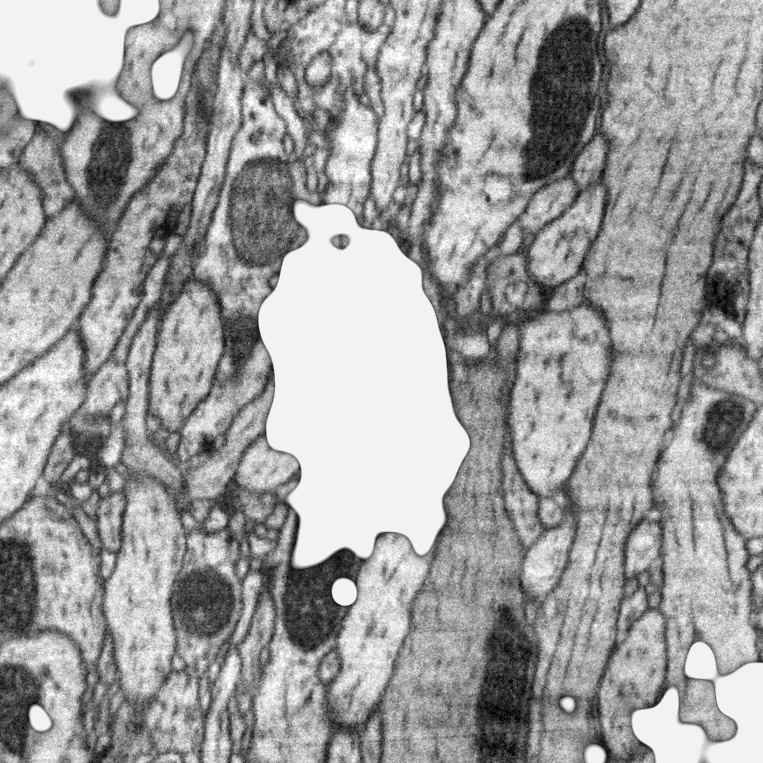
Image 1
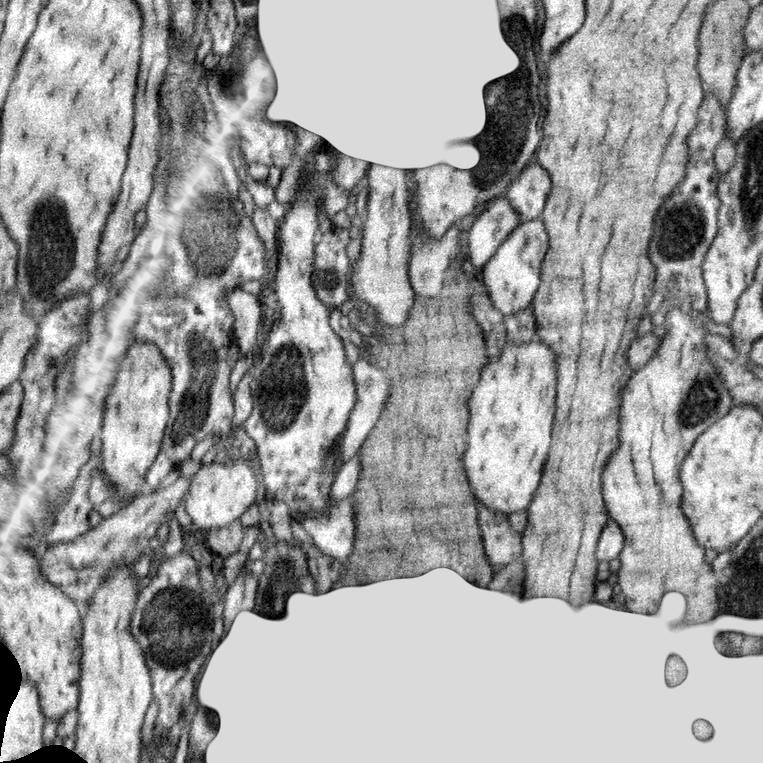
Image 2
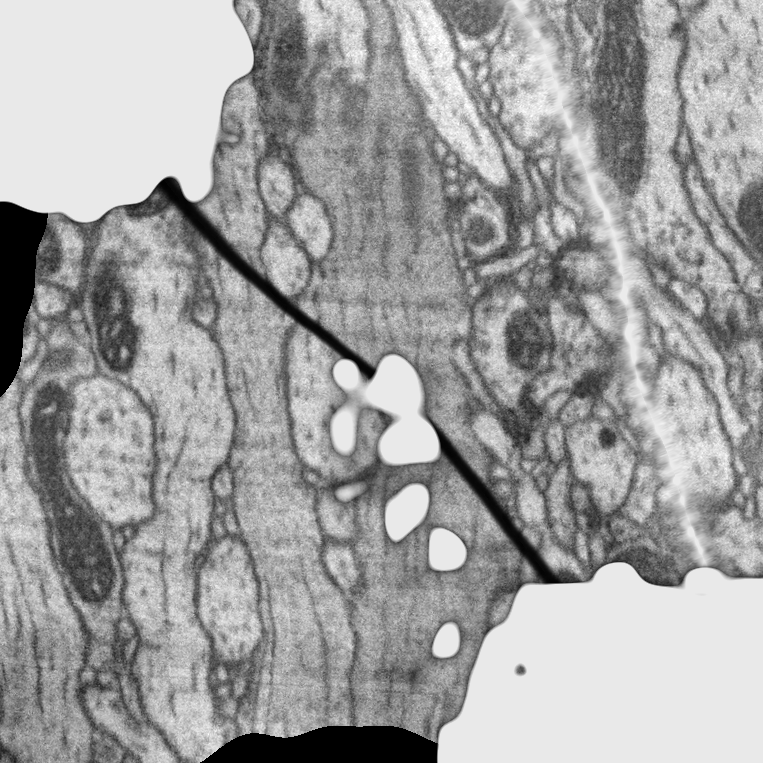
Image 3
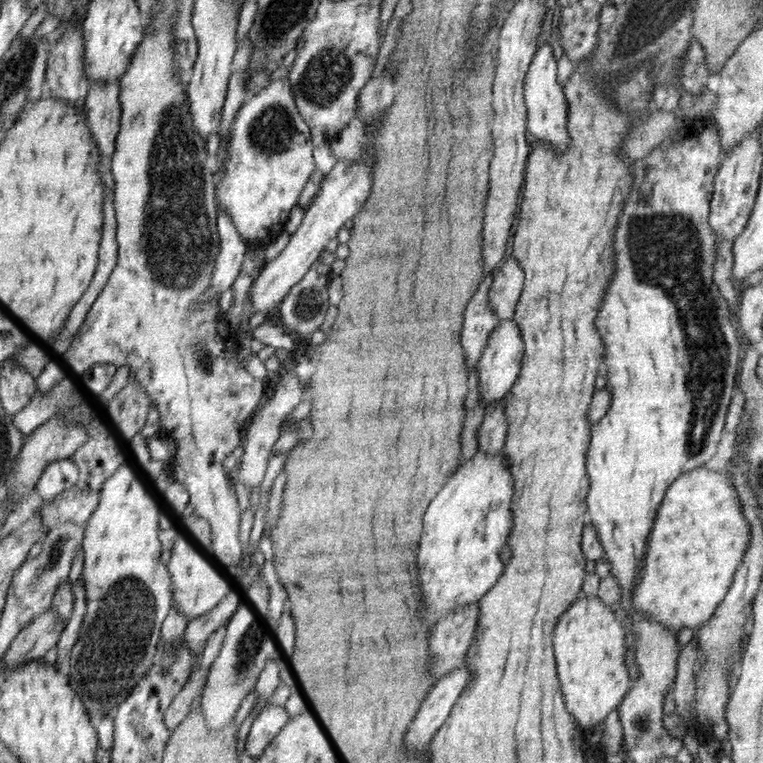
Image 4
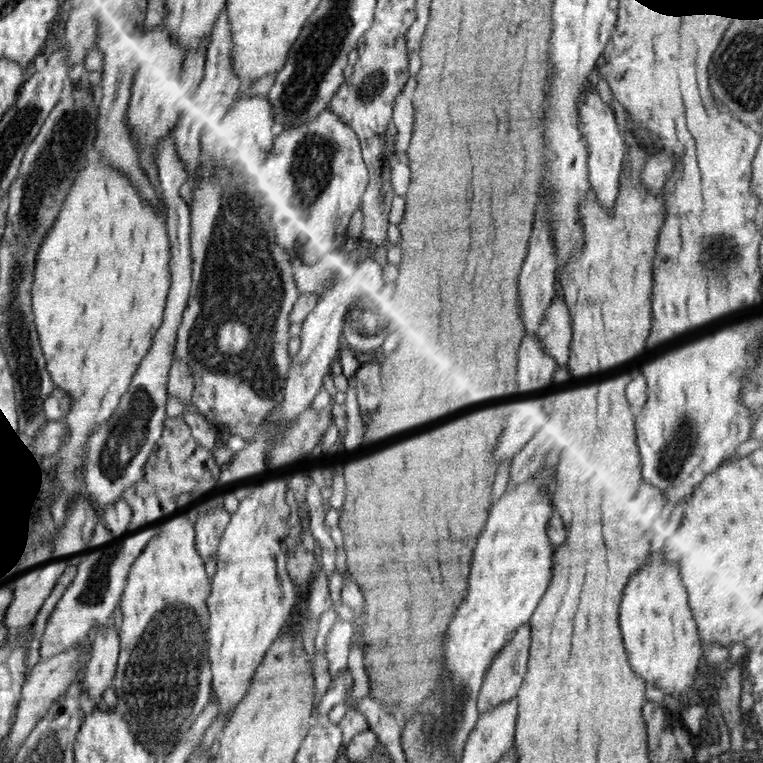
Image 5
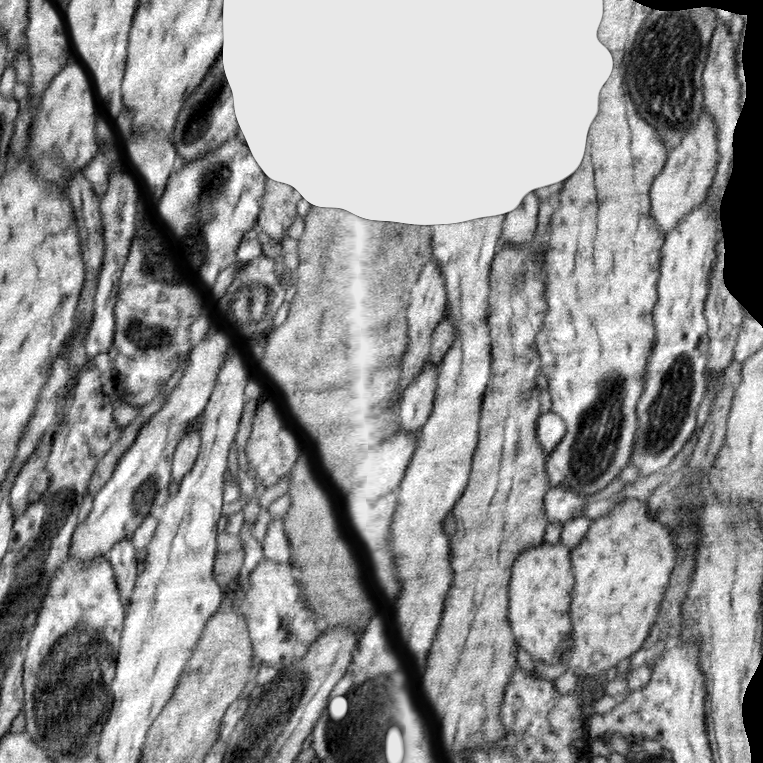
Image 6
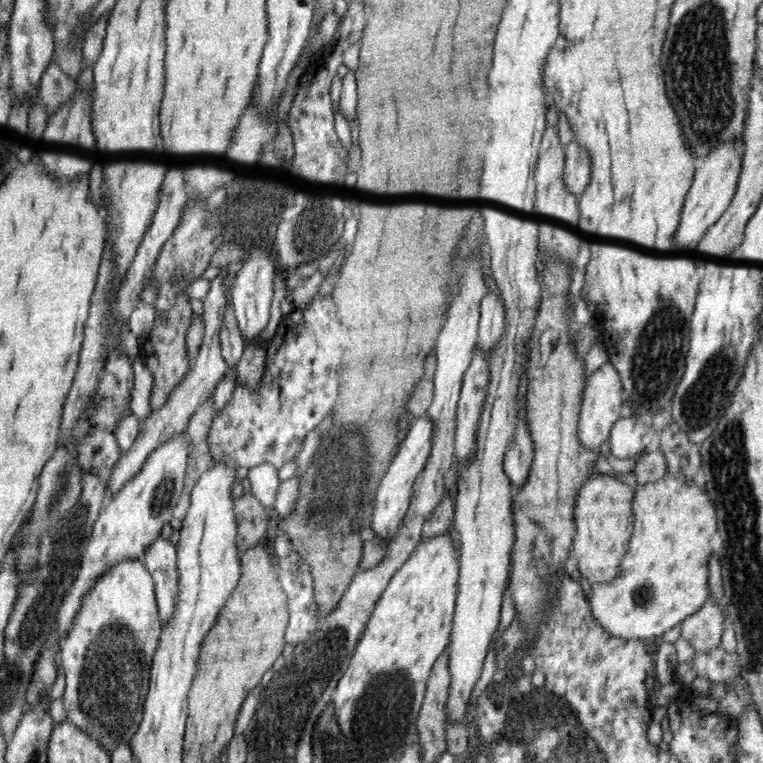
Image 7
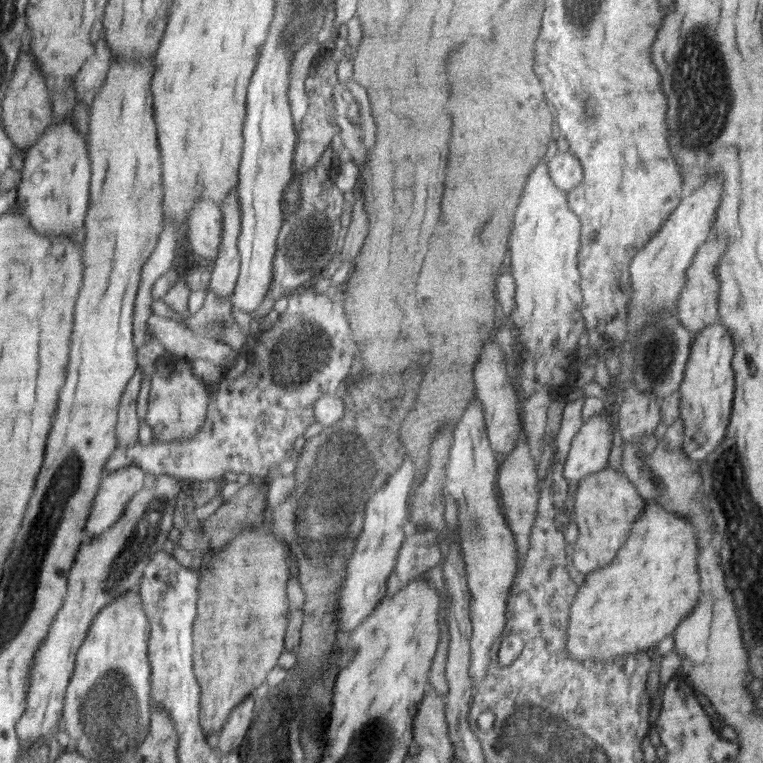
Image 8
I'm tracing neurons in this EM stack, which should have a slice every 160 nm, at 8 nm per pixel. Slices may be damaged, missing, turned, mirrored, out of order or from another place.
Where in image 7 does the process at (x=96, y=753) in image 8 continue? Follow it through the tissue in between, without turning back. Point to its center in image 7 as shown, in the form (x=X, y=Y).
(x=107, y=657)

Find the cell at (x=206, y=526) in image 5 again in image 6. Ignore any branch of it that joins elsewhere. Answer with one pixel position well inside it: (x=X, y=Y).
(x=122, y=557)

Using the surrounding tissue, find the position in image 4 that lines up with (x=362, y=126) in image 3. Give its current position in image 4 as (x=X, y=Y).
(x=429, y=199)

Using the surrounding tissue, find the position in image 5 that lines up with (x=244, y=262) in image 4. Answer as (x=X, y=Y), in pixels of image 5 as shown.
(x=311, y=283)

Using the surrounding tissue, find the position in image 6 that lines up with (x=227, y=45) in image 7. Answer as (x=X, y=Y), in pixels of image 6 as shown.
(x=182, y=70)

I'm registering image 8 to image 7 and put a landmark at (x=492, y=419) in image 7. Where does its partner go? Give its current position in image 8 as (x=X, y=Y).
(x=489, y=435)

